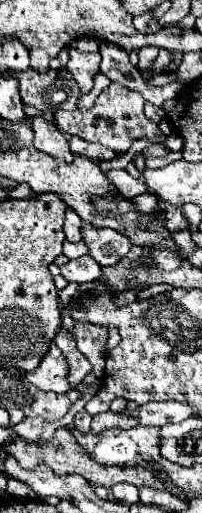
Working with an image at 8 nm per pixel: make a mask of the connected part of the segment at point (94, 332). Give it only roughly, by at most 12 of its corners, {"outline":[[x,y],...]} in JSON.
{"outline":[[77,323],[81,353],[93,373],[105,371],[107,327]]}

